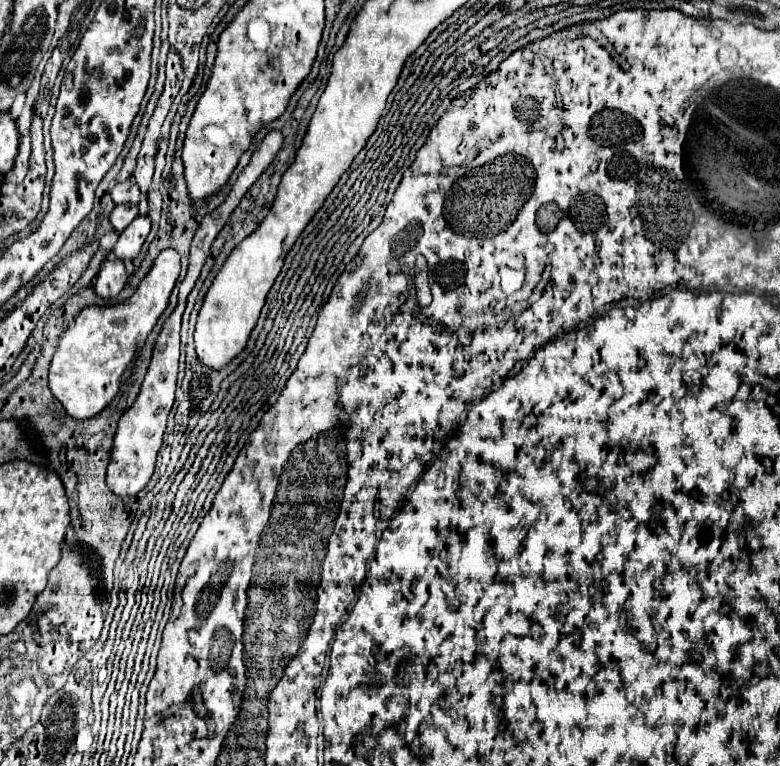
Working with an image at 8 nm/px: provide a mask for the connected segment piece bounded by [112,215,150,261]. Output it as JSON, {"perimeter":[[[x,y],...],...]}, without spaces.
{"perimeter":[[[136,217],[132,221],[130,227],[126,227],[114,247],[114,255],[122,261],[132,261],[138,257],[146,237],[148,237],[148,231],[150,231],[150,219],[148,217]]]}

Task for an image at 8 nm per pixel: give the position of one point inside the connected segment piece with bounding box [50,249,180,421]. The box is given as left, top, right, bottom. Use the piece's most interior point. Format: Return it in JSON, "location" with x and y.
{"location":[99,345]}

